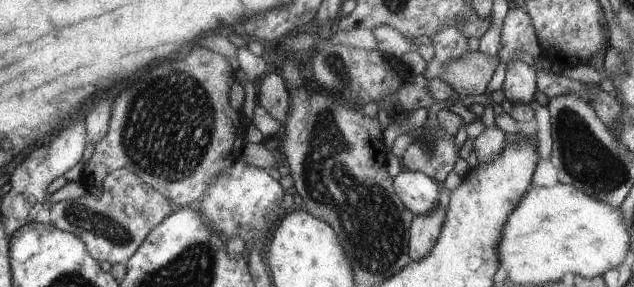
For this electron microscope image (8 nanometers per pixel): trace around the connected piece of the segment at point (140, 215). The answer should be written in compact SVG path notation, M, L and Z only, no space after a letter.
M127 169L112 170L103 181L103 192L99 198L86 194L81 198L62 200L52 204L50 221L61 230L75 233L87 244L91 256L96 261L126 264L143 245L152 231L168 216L176 206L165 198L159 190L149 186L140 176Z

